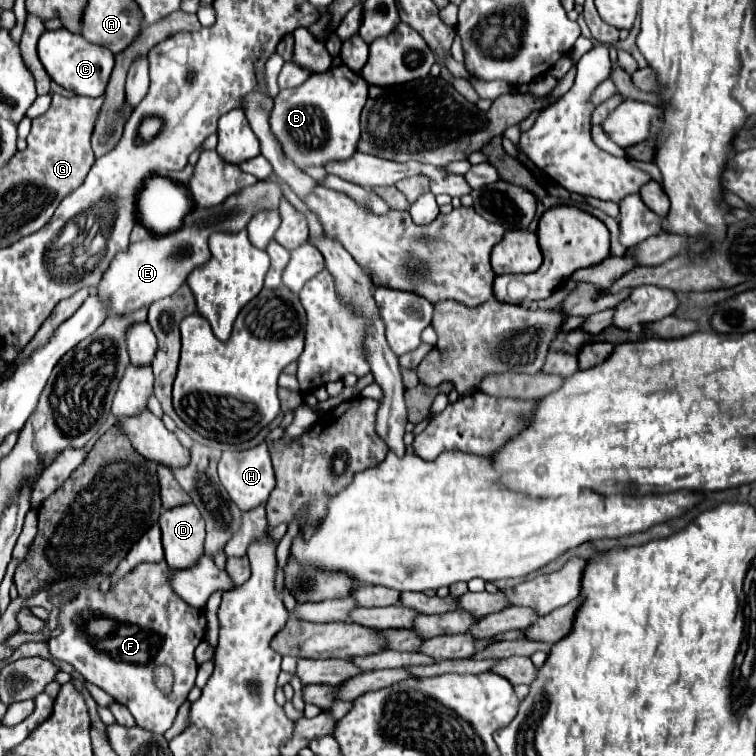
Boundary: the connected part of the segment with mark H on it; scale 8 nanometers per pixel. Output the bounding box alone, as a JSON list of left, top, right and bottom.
[218,443,276,511]

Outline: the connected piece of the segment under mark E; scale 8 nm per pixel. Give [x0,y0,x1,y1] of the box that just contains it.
[96,181,284,315]

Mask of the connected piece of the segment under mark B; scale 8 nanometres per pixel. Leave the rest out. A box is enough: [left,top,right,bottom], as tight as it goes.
[270,65,368,171]

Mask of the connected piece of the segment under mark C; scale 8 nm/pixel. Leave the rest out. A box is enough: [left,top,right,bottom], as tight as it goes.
[38,29,114,97]

